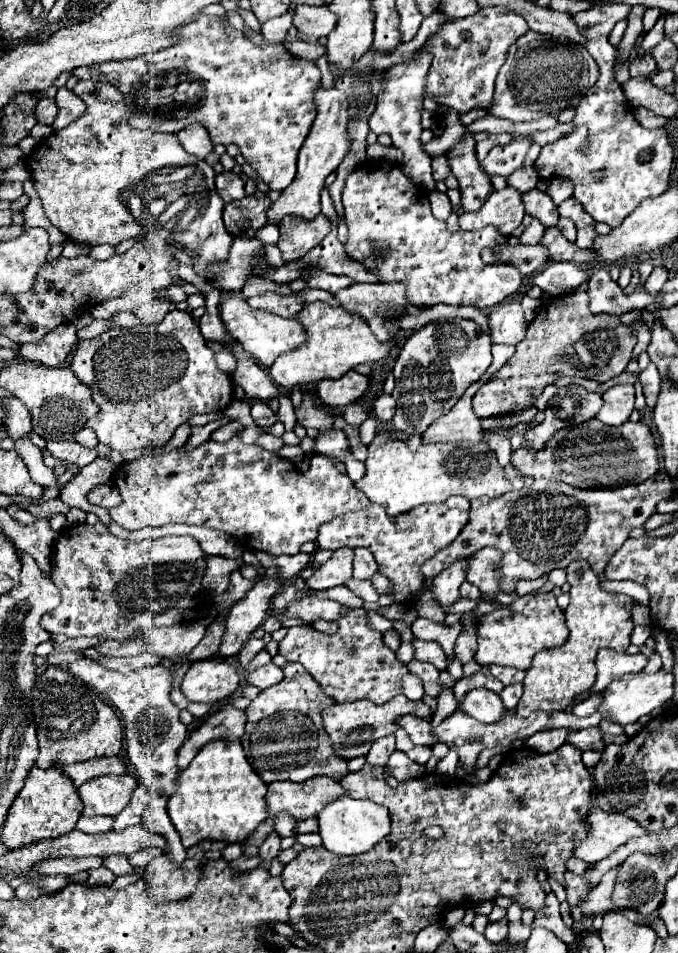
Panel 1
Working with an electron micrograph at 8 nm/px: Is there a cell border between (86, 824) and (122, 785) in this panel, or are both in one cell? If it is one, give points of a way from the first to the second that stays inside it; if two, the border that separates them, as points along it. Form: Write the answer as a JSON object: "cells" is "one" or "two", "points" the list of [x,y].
{"cells":"two","points":[[82,815],[101,815],[114,817]]}

